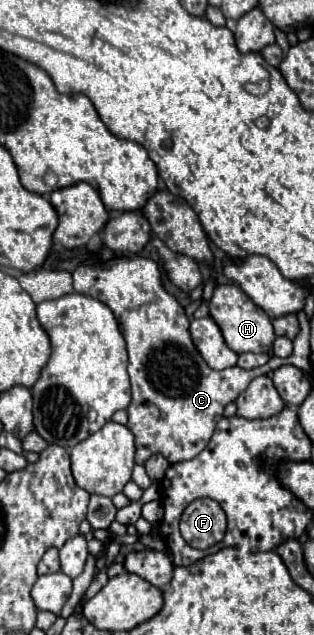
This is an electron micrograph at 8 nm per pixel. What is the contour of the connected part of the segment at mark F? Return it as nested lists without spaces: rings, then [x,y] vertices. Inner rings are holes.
[[[197,499],[183,511],[183,539],[193,547],[209,549],[225,537],[225,529],[225,513],[213,499]]]

